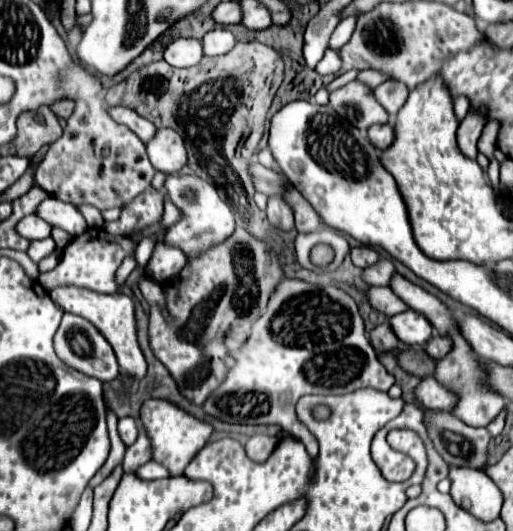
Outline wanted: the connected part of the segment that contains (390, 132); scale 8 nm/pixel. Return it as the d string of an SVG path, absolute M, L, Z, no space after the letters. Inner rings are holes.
M388 123L386 125L372 125L368 129L368 137L374 145L378 145L378 149L384 151L394 141L394 129Z

